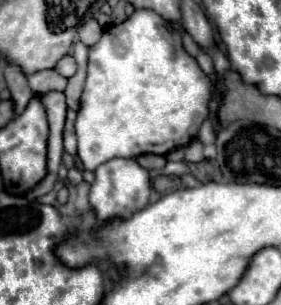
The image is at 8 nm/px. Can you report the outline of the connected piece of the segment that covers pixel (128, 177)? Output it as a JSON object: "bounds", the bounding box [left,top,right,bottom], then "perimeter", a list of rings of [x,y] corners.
{"bounds":[90,158,150,224],"perimeter":[[[114,158],[94,170],[94,182],[90,184],[90,206],[96,210],[98,222],[106,224],[116,218],[130,218],[130,214],[142,210],[150,198],[150,176],[134,158]]]}

